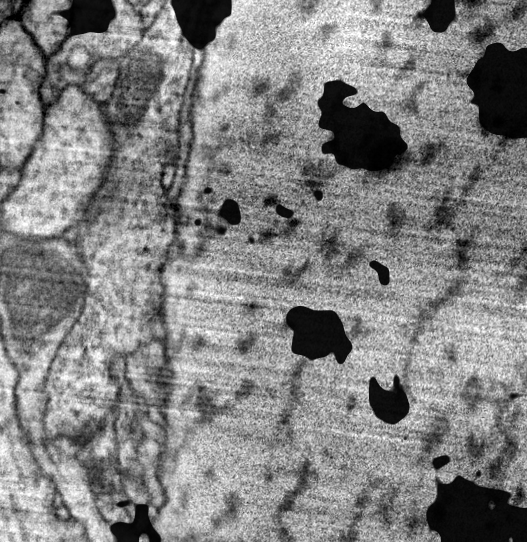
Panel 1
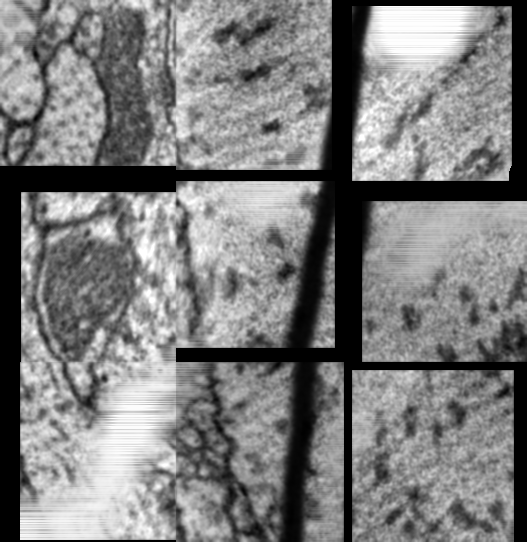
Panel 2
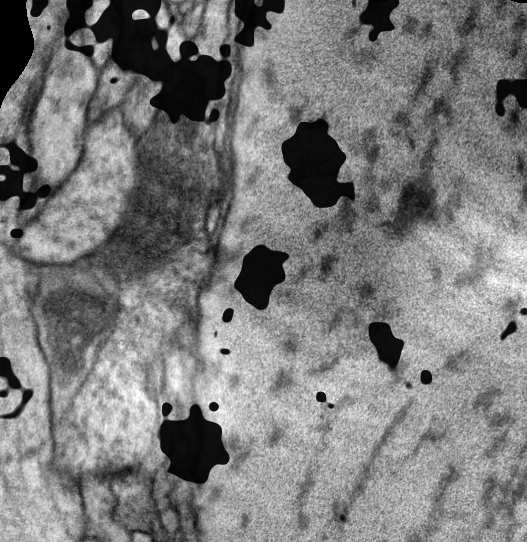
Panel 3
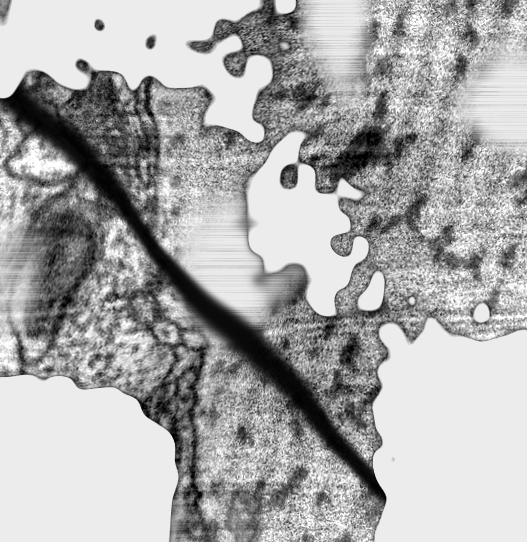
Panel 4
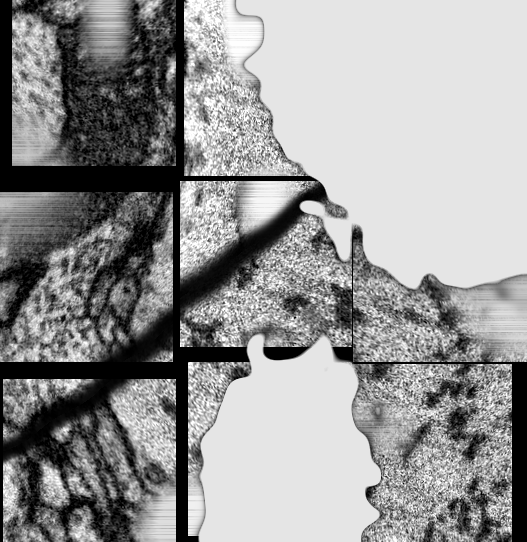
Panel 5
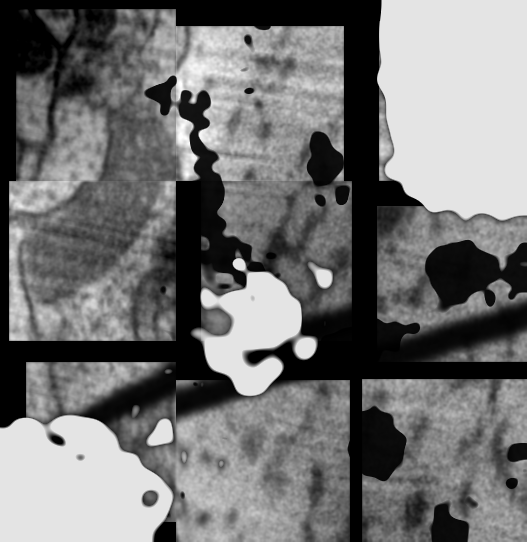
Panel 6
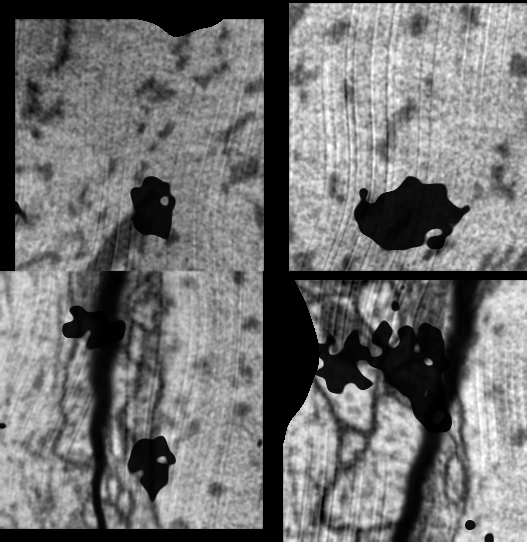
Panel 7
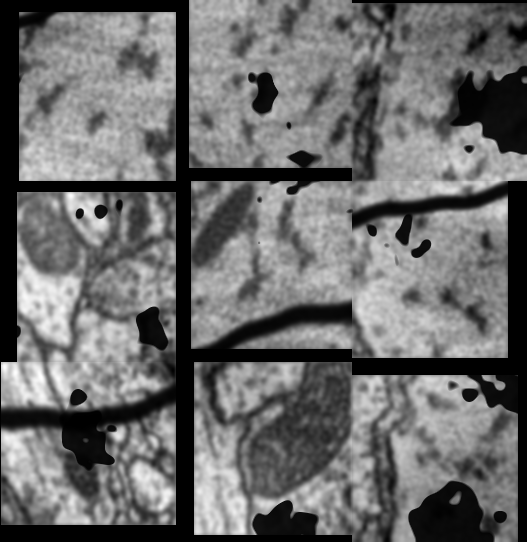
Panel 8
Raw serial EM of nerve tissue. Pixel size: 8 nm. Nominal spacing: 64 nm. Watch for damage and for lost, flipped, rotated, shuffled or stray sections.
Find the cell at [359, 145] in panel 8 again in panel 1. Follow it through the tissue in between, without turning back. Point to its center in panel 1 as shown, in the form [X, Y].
[146, 371]

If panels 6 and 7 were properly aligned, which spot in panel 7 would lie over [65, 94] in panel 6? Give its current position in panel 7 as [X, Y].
[387, 393]

